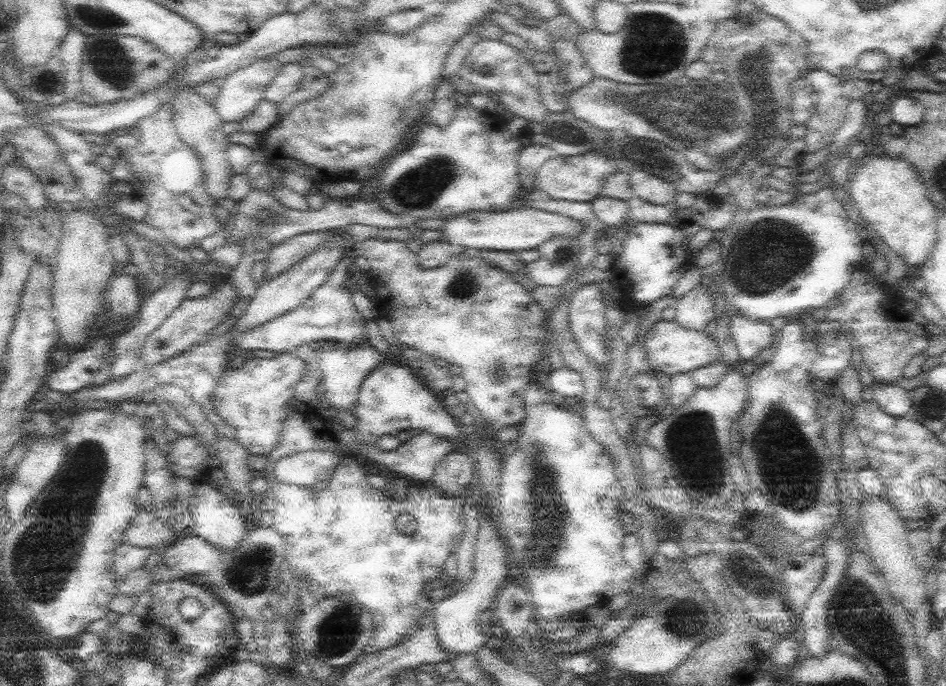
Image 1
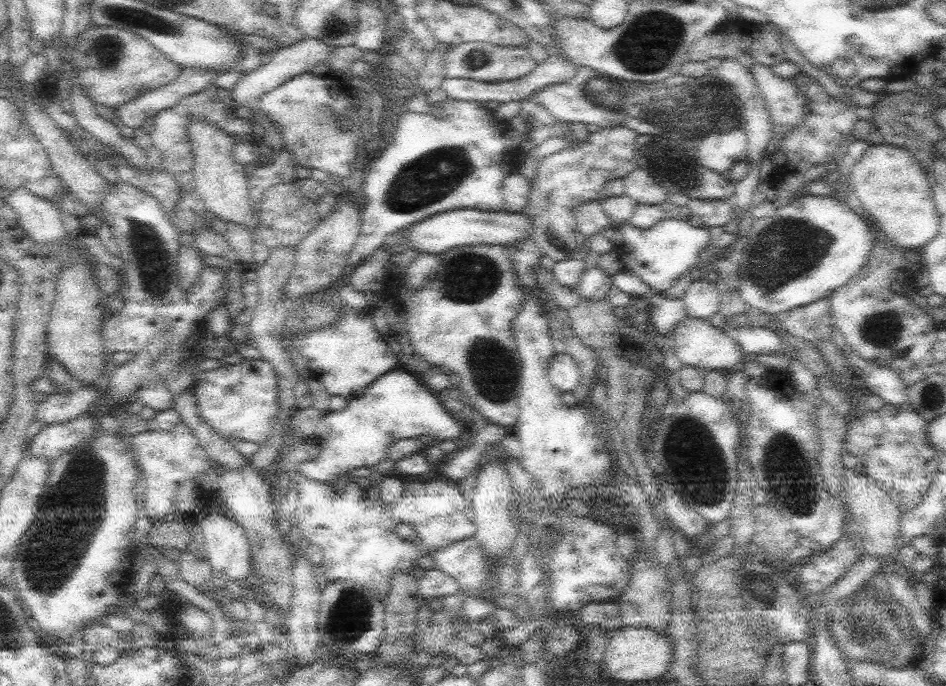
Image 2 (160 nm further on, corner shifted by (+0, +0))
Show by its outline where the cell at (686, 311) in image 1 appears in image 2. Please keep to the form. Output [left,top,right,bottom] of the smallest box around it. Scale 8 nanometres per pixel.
[682,278,720,319]

